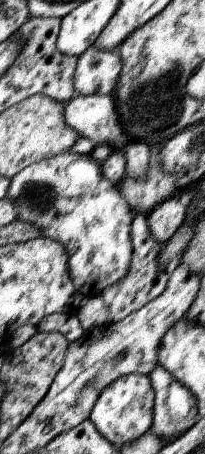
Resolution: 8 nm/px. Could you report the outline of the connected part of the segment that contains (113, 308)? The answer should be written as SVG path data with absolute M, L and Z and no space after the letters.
M146 215L135 216L131 225L130 237L132 238L133 254L126 277L117 284L106 286L105 290L98 294L84 293L81 298L76 317L79 319L84 333L95 327L112 325L123 320L132 312L140 311L167 288L169 272L162 271L159 267L159 255L165 248L165 244L155 240L150 233Z

